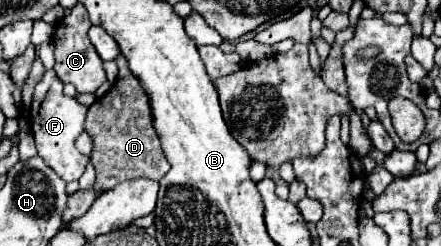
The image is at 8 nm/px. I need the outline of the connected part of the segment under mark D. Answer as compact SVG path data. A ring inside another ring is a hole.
M119 55L115 61L119 67L119 77L117 77L115 85L111 87L111 91L105 97L97 99L89 107L87 117L85 117L85 131L93 139L91 163L97 171L97 181L95 181L93 189L75 191L67 199L67 211L63 211L65 223L75 217L81 217L91 207L91 203L95 201L97 189L107 191L107 189L115 187L117 183L135 179L135 177L147 177L147 179L159 181L169 171L169 163L163 155L161 141L153 129L153 117L151 117L151 107L149 107L147 95L141 89L137 77L133 77L131 71L127 71L125 57Z

